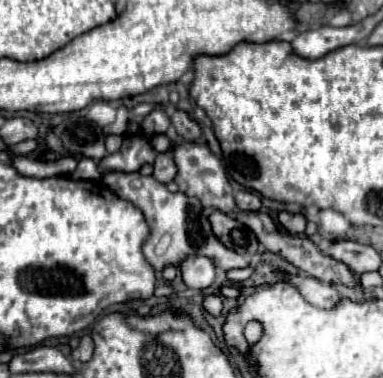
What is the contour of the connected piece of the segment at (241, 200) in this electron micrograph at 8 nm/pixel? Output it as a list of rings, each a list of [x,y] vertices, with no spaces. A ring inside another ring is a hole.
[[[240,190],[240,192],[236,192],[236,204],[242,210],[256,212],[256,210],[260,210],[260,196],[250,190]]]

